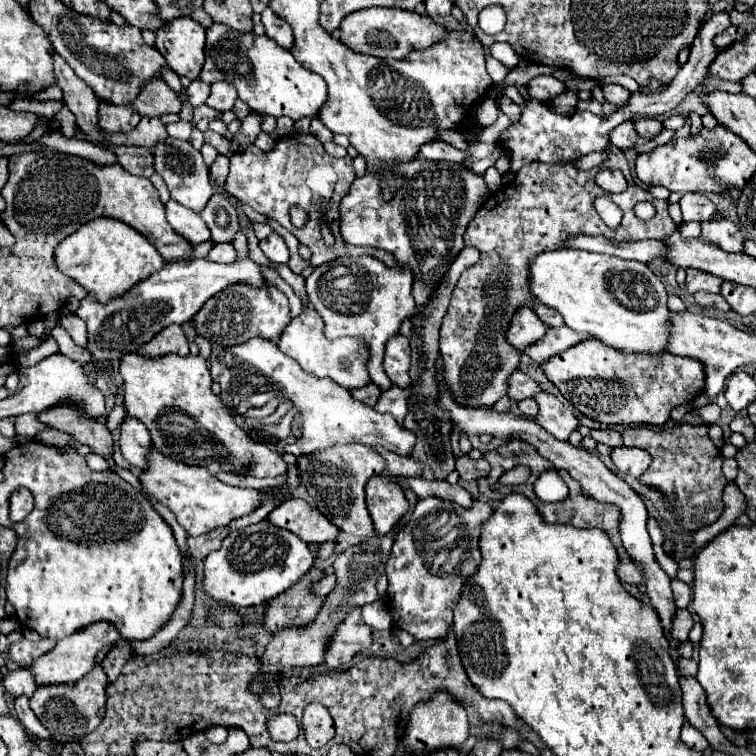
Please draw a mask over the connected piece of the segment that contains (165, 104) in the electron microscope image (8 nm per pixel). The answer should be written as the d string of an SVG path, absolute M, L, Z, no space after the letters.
M155 77L155 81L147 81L147 85L143 85L139 97L131 103L131 107L141 117L159 119L167 113L179 113L181 101L179 101L179 95L163 79Z

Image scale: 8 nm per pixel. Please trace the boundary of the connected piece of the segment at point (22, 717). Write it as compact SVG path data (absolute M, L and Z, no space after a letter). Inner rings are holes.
M19 695L19 697L15 699L15 715L17 715L17 719L19 719L31 733L35 733L35 735L41 737L41 739L49 739L49 731L39 723L39 719L35 717L35 713L31 711L31 707L29 707L29 697L27 697L27 695Z

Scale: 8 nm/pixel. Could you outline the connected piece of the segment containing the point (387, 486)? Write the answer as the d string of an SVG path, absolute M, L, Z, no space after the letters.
M379 475L367 483L365 497L377 535L389 533L391 527L409 511L403 489L395 483L383 481Z

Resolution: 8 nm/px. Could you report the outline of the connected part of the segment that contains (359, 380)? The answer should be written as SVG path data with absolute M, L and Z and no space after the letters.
M313 307L305 309L299 317L291 319L291 323L285 327L285 331L279 337L277 347L293 357L303 371L315 375L315 377L329 377L335 383L339 383L345 389L355 389L355 387L363 387L369 383L369 373L367 373L367 345L361 339L351 339L351 337L343 337L343 339L335 339L335 341L327 341L323 335L323 321L321 317L315 313Z

